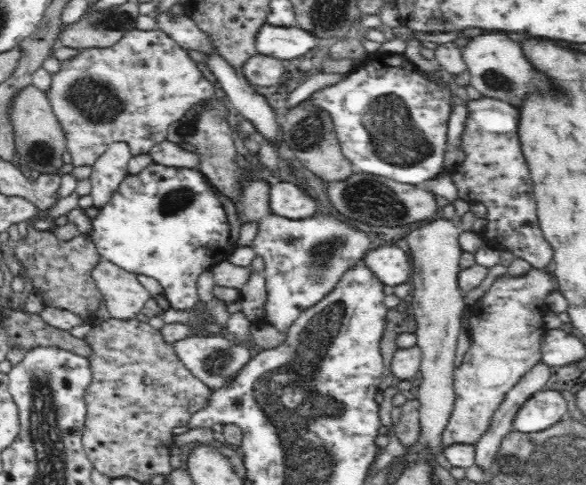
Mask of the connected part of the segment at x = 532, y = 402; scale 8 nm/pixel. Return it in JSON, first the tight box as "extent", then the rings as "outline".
{"extent":[513,390,567,433],"outline":[[[539,390],[515,415],[513,427],[518,432],[533,433],[545,430],[567,413],[567,399],[561,391]]]}

